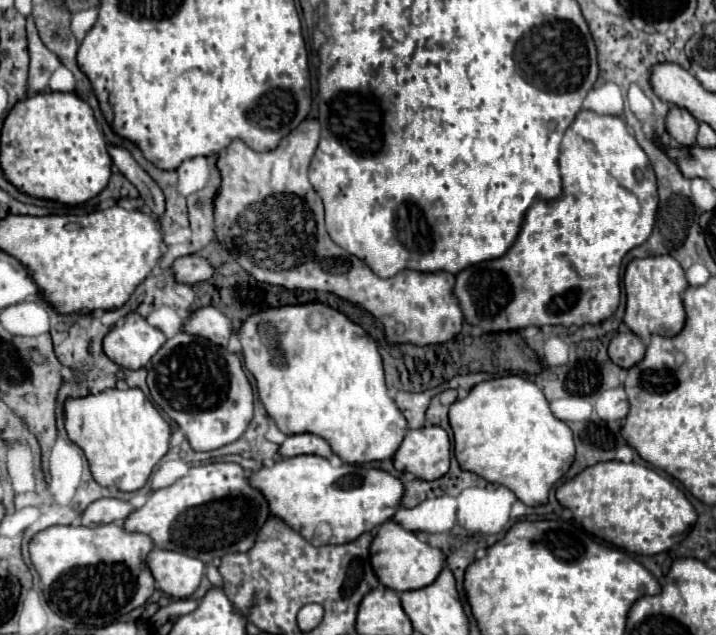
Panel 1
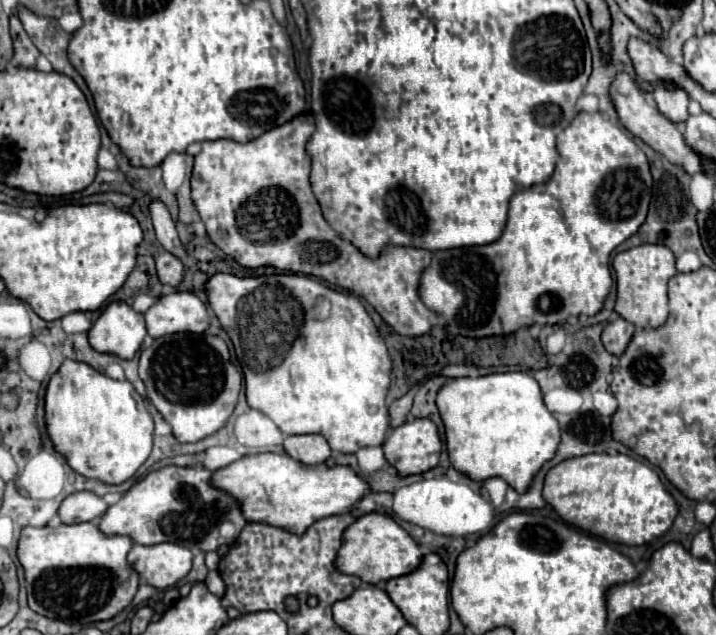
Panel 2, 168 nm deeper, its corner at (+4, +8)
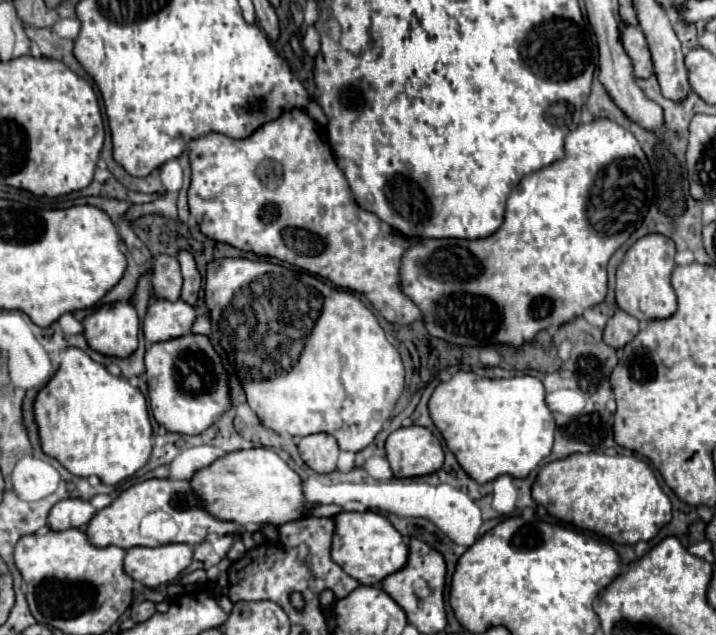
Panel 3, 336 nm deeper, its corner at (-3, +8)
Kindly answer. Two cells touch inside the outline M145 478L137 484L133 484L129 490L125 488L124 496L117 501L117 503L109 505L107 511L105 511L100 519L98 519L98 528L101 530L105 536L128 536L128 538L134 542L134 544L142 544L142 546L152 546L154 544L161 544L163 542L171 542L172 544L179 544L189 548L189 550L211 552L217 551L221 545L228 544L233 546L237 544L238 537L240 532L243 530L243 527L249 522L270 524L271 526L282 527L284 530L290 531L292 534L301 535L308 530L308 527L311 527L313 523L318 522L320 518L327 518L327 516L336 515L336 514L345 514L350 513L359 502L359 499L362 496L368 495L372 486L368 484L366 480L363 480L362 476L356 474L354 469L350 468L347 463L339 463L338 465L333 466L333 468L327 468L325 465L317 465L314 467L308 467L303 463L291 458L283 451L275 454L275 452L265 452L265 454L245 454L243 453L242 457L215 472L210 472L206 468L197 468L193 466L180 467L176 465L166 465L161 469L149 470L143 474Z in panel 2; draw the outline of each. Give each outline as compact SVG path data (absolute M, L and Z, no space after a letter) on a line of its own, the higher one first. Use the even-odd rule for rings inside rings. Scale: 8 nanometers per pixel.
M283 451L265 454L245 454L211 476L216 490L229 494L239 502L243 518L249 522L282 527L292 534L301 535L320 518L350 513L362 496L368 495L372 486L356 474L347 463L333 468L325 465L308 467Z
M166 465L159 470L151 469L143 476L145 478L141 482L133 484L129 490L125 488L124 496L117 503L109 505L107 511L98 519L98 528L105 536L128 536L134 544L142 544L142 546L171 542L189 548L193 552L205 553L217 551L224 544L230 546L237 544L240 532L248 522L243 518L239 502L212 486L210 481L212 472L194 465L185 467Z

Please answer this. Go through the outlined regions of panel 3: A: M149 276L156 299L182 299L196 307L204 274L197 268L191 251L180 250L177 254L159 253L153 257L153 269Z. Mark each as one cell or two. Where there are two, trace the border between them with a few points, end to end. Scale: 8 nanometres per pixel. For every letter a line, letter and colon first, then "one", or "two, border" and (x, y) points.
A: two, border (176, 254), (182, 276), (180, 298)

